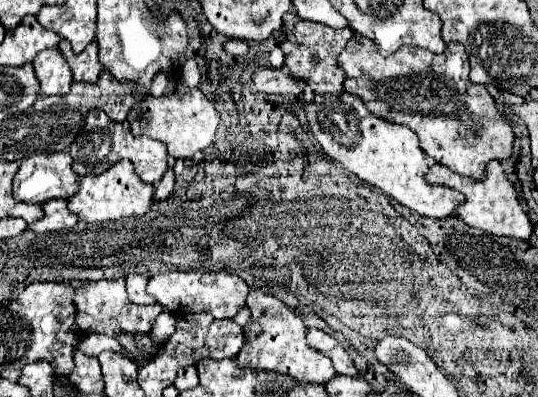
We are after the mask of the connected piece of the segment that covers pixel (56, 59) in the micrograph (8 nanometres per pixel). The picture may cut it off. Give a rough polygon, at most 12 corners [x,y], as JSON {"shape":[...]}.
{"shape":[[57,47],[33,59],[43,95],[69,93],[71,69]]}

